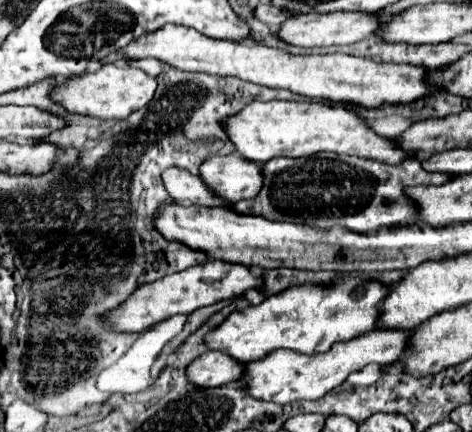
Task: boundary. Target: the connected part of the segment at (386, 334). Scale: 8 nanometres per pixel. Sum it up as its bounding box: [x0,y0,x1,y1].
[240,328,408,404]

